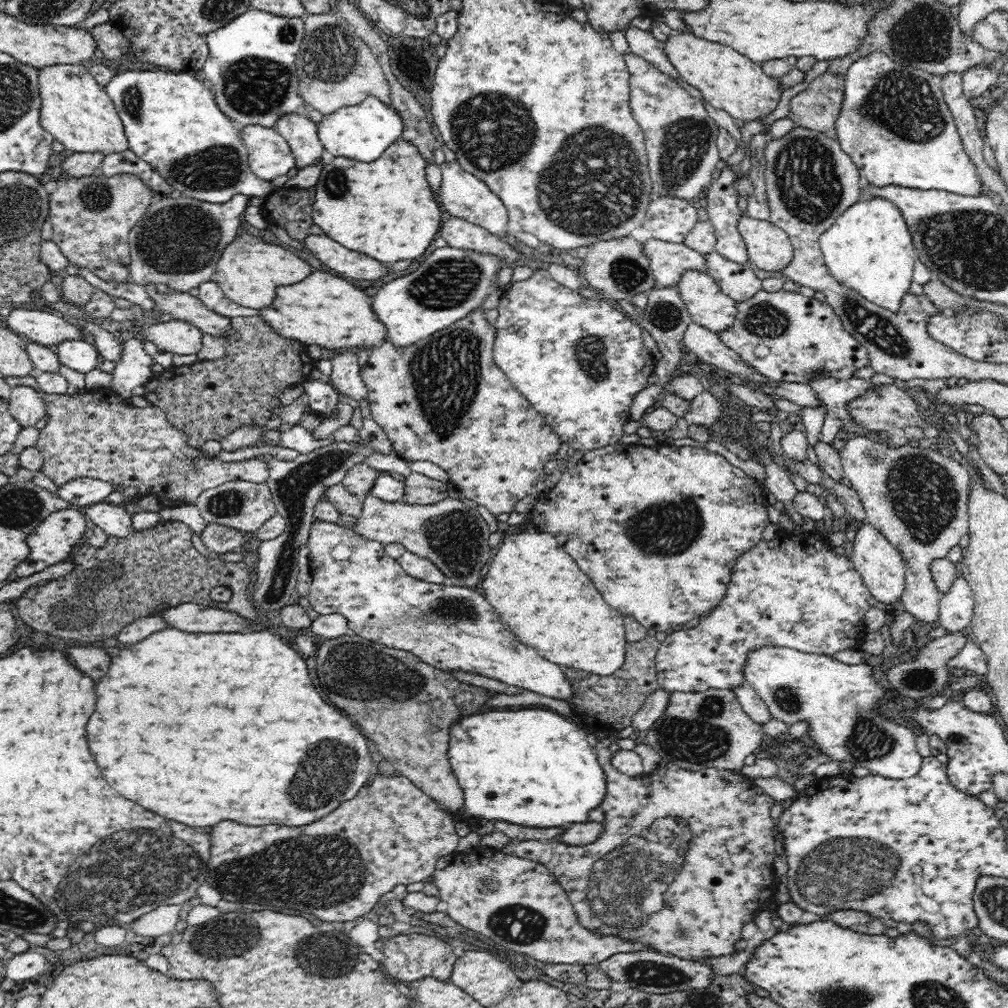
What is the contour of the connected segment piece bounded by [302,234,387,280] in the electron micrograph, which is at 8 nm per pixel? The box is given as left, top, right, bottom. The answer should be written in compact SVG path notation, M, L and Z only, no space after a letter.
M307 234L303 240L305 249L320 260L322 266L328 266L334 272L338 272L348 278L362 278L372 280L378 276L384 276L386 264L382 264L373 258L368 258L358 252L350 252L339 242L326 235Z

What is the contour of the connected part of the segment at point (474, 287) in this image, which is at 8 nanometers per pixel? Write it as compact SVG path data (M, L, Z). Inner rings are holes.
M436 248L412 274L396 278L378 290L372 308L376 308L376 314L388 328L388 341L407 347L482 310L484 300L495 287L500 264L502 257L494 253Z

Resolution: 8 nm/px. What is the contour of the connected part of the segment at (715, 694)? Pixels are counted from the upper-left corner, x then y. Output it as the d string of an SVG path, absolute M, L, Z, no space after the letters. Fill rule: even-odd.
M712 688L704 692L672 692L666 712L643 738L663 761L684 770L698 772L704 768L718 768L740 772L744 760L760 748L764 734L764 727L744 711L734 691Z

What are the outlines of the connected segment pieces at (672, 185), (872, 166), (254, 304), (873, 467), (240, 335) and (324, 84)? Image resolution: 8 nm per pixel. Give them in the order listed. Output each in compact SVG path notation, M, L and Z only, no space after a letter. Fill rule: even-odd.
M631 51L623 54L623 60L630 74L628 105L644 133L652 192L656 196L701 199L704 188L715 178L714 169L720 160L717 147L719 127L708 116L703 100L694 98L654 64Z
M882 53L848 68L835 139L871 186L896 186L975 195L984 189L945 102L944 76L897 64Z
M250 234L237 236L223 251L216 263L212 280L236 304L258 311L269 308L276 298L276 288L296 284L308 278L314 269L290 249Z
M868 434L846 441L839 453L844 476L860 495L866 509L866 523L882 534L903 557L906 565L905 590L900 598L903 610L911 612L916 620L922 620L926 624L938 622L942 594L935 586L931 564L934 560L947 558L949 550L958 545L962 536L968 534L967 502L973 474L971 469L960 465L952 457L941 455L934 448L923 448L914 444L889 448L885 442L875 442Z
M260 315L232 320L232 336L225 339L226 356L220 360L198 360L180 367L169 367L162 374L152 377L145 384L144 397L150 404L160 407L174 428L188 435L188 445L200 448L207 440L221 441L227 434L242 426L263 426L280 406L280 394L286 388L298 386L308 379L314 368L314 360L308 354L307 345L284 338Z
M308 14L303 19L304 41L296 54L300 95L304 101L322 113L363 104L369 97L377 97L392 107L390 82L384 75L378 58L355 34L355 30L339 14Z

